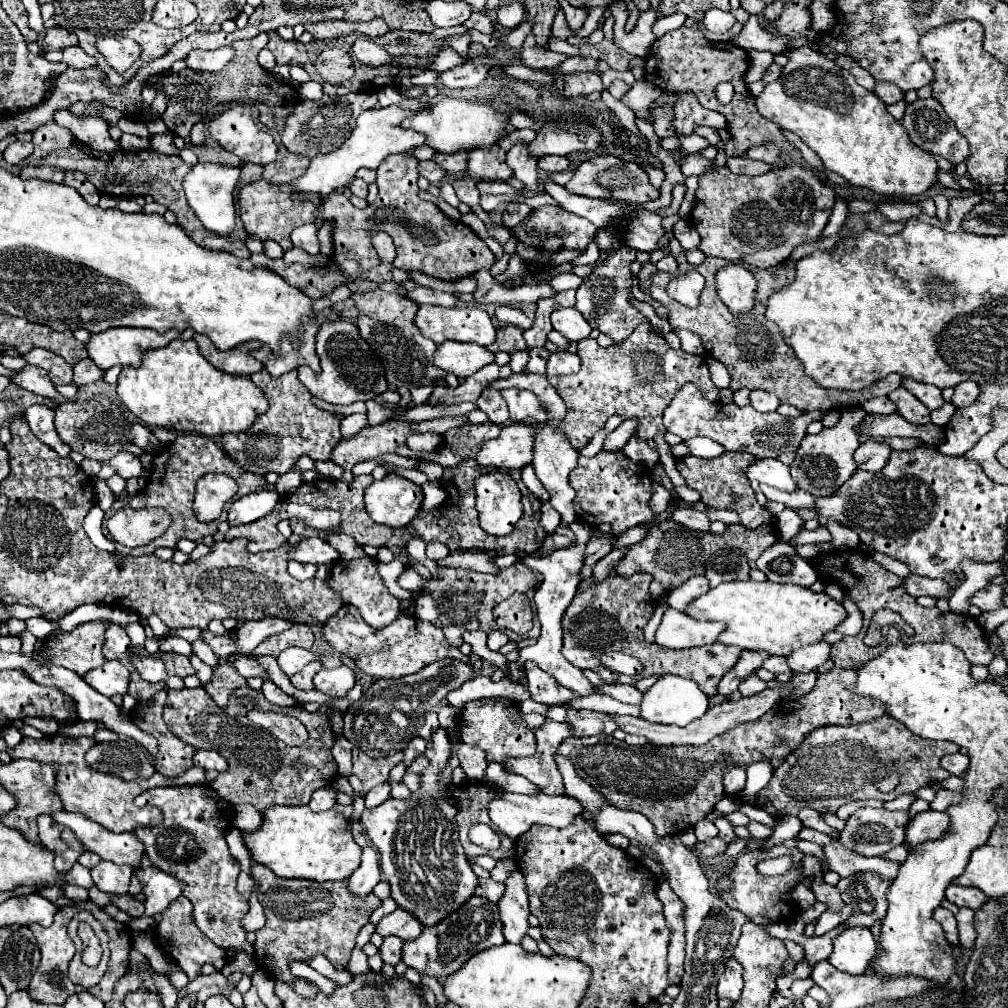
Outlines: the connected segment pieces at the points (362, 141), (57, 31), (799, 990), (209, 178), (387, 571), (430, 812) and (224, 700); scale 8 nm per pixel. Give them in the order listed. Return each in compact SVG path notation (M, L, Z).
M404 100L404 102L388 106L388 108L372 108L364 114L360 114L356 120L356 128L352 130L350 138L342 146L338 146L336 150L332 150L328 154L316 154L310 160L310 166L306 168L306 172L302 176L290 180L290 190L296 194L320 194L324 198L324 196L332 194L334 190L348 186L358 168L374 168L376 170L386 156L406 152L414 146L422 146L424 134L400 128L402 118L418 112L422 108L426 108L424 102Z
M52 26L44 32L44 38L42 38L42 50L48 52L48 50L62 50L66 46L74 46L78 44L78 38L76 34L68 32L68 30L62 30L58 26Z
M804 978L804 980L796 980L790 990L792 990L792 994L794 994L796 998L802 998L802 996L808 992L808 988L812 988L812 986L814 986L814 980Z
M198 162L184 178L184 192L186 192L190 208L200 218L204 228L218 234L218 236L232 234L232 230L236 226L234 191L238 180L240 180L238 166L212 164L212 162Z
M396 558L389 563L378 562L378 572L380 576L382 576L386 588L388 588L388 591L392 595L396 596L396 598L399 600L408 600L414 602L417 598L417 595L411 594L409 591L398 586L398 575L400 575L404 569L404 564L399 560L399 558Z
M438 728L430 740L434 746L424 754L432 764L422 776L420 792L414 792L410 800L390 798L376 808L366 808L360 816L360 822L366 826L366 834L380 852L380 866L392 886L392 898L398 906L408 908L408 912L412 912L424 926L432 926L438 920L444 920L448 912L460 908L460 904L474 894L478 880L458 842L458 810L452 802L438 796L438 778L450 758L448 734L444 728Z
M220 662L214 668L212 682L208 682L204 688L212 696L212 700L219 707L224 708L236 691L236 688L242 688L242 686L248 686L248 682L246 682L244 676L240 676L236 672L234 664L232 662Z

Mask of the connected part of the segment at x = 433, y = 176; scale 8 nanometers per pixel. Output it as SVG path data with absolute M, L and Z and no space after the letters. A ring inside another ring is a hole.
M428 160L428 162L420 162L420 164L418 164L418 172L420 172L420 176L428 178L434 186L440 184L442 178L444 178L444 172L442 172L442 170L438 168L438 164L434 164L432 160Z

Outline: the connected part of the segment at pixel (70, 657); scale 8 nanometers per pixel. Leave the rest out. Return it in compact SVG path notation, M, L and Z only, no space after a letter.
M86 622L72 632L58 632L56 638L46 640L48 648L56 648L52 662L76 672L78 676L98 668L106 660L102 654L104 632L104 622Z

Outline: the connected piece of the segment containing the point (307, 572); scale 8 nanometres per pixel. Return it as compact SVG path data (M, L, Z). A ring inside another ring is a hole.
M288 562L288 572L290 572L290 576L296 578L296 580L308 580L308 578L314 578L316 566L314 566L314 564L296 564L296 562Z

